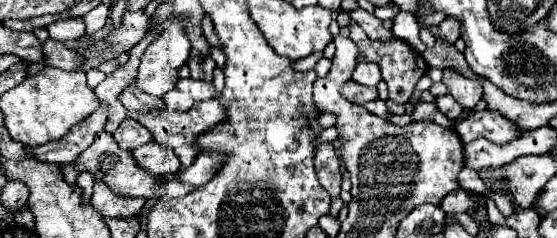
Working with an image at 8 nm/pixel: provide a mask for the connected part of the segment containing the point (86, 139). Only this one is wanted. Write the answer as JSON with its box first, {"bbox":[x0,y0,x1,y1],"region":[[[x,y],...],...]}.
{"bbox":[25,107,107,165],"region":[[[99,107],[91,117],[75,125],[75,129],[71,129],[71,133],[67,133],[63,139],[49,141],[47,145],[39,145],[35,149],[25,147],[25,153],[43,163],[67,165],[93,143],[97,133],[105,129],[105,119],[107,119],[107,109]]]}

